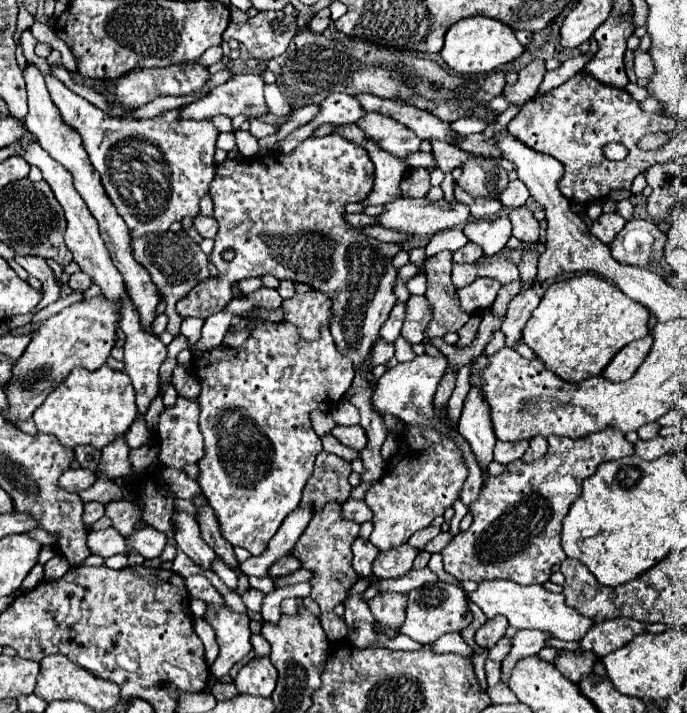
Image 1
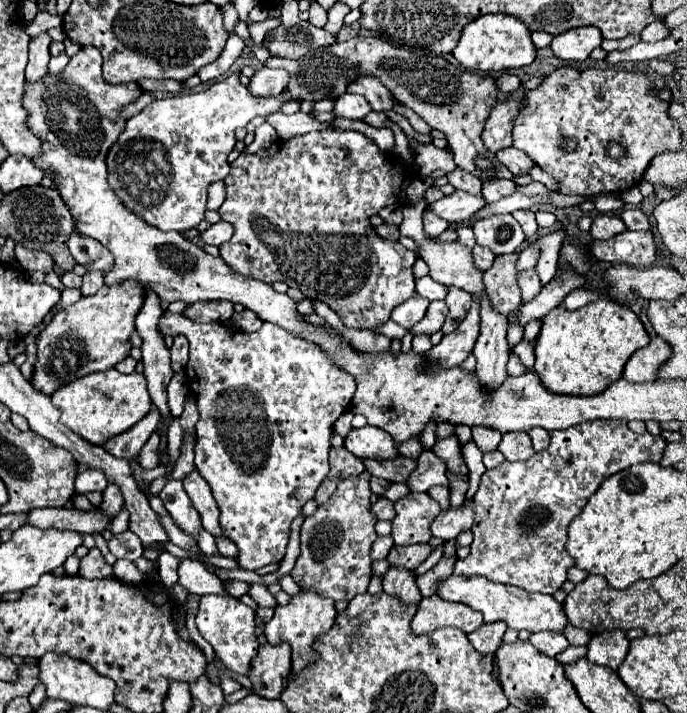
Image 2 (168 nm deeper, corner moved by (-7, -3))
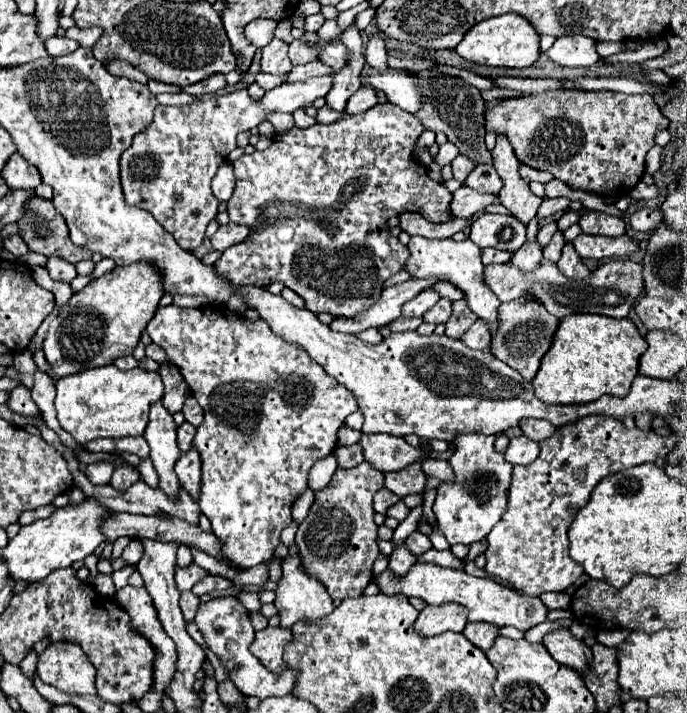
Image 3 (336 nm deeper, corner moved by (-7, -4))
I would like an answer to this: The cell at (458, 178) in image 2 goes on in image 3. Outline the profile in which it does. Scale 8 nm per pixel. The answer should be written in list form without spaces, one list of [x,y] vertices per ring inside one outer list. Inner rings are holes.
[[[458,154],[456,158],[454,158],[454,162],[452,162],[452,172],[454,172],[454,178],[458,180],[458,182],[466,182],[466,178],[468,178],[468,174],[474,170],[474,162],[470,160],[470,158],[466,158],[466,156],[462,156],[462,154]]]

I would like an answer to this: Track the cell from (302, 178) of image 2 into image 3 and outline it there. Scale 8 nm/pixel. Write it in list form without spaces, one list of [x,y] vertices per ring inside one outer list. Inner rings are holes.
[[[390,102],[386,104],[376,104],[374,108],[366,110],[364,114],[358,116],[348,116],[336,124],[314,124],[310,128],[292,128],[286,134],[276,134],[272,140],[272,146],[268,150],[262,152],[252,152],[252,154],[242,154],[236,162],[234,162],[234,176],[236,176],[236,188],[232,198],[228,200],[228,216],[230,222],[236,224],[244,224],[248,226],[252,232],[248,234],[246,240],[242,240],[236,246],[230,246],[224,250],[224,254],[220,256],[220,260],[216,262],[218,270],[222,270],[222,274],[226,274],[234,286],[244,286],[244,284],[252,284],[252,286],[270,286],[272,282],[282,282],[284,286],[288,286],[290,290],[294,290],[298,296],[302,296],[306,300],[306,308],[312,312],[328,312],[332,316],[346,316],[346,318],[354,318],[356,314],[368,310],[370,304],[374,304],[382,290],[384,290],[384,282],[394,276],[396,272],[404,270],[406,260],[408,260],[408,248],[402,246],[398,242],[398,238],[394,238],[390,234],[390,228],[386,226],[386,220],[390,216],[400,216],[402,212],[420,212],[424,214],[428,220],[432,222],[444,222],[450,220],[452,214],[448,210],[450,198],[452,194],[438,182],[434,182],[428,176],[428,170],[422,168],[416,160],[412,160],[412,146],[416,142],[416,138],[422,134],[424,126],[418,122],[418,118],[410,112],[404,112],[398,106],[392,106]]]

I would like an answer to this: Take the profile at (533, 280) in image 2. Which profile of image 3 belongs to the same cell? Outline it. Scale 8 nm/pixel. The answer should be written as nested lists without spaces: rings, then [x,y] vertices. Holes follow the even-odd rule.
[[[526,242],[518,252],[514,252],[514,266],[518,266],[522,272],[534,272],[542,260],[542,248],[538,242]]]

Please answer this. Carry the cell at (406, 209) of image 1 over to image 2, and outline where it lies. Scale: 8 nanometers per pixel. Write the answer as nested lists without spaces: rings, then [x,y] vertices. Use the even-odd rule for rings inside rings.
[[[454,191],[452,195],[446,195],[440,201],[432,203],[430,209],[432,209],[432,213],[446,219],[448,223],[458,223],[458,221],[472,217],[484,205],[486,205],[484,197],[474,197],[472,193]]]

